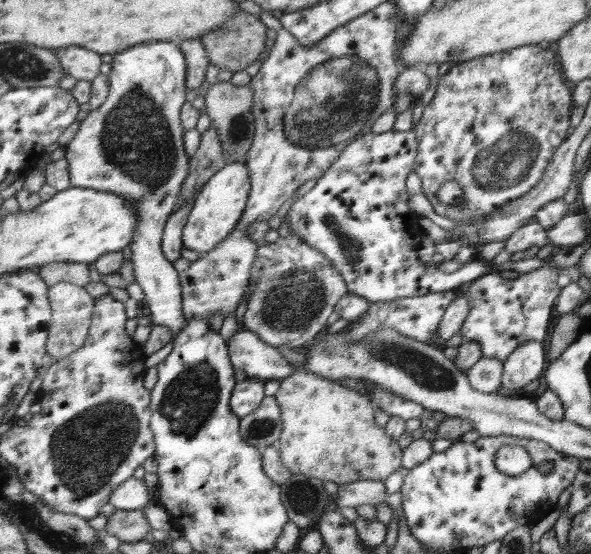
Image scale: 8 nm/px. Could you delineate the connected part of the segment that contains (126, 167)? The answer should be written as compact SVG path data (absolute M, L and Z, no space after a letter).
M151 41L114 55L109 98L100 109L86 110L78 133L67 145L67 158L75 187L116 192L136 202L138 227L130 248L137 283L146 294L145 301L152 312L153 324L170 326L174 330L174 338L188 322L182 311L181 279L172 260L167 258L163 243L166 226L174 214L183 181L188 175L189 159L184 149L185 130L181 121L181 112L186 104L185 61L181 47L171 41Z

